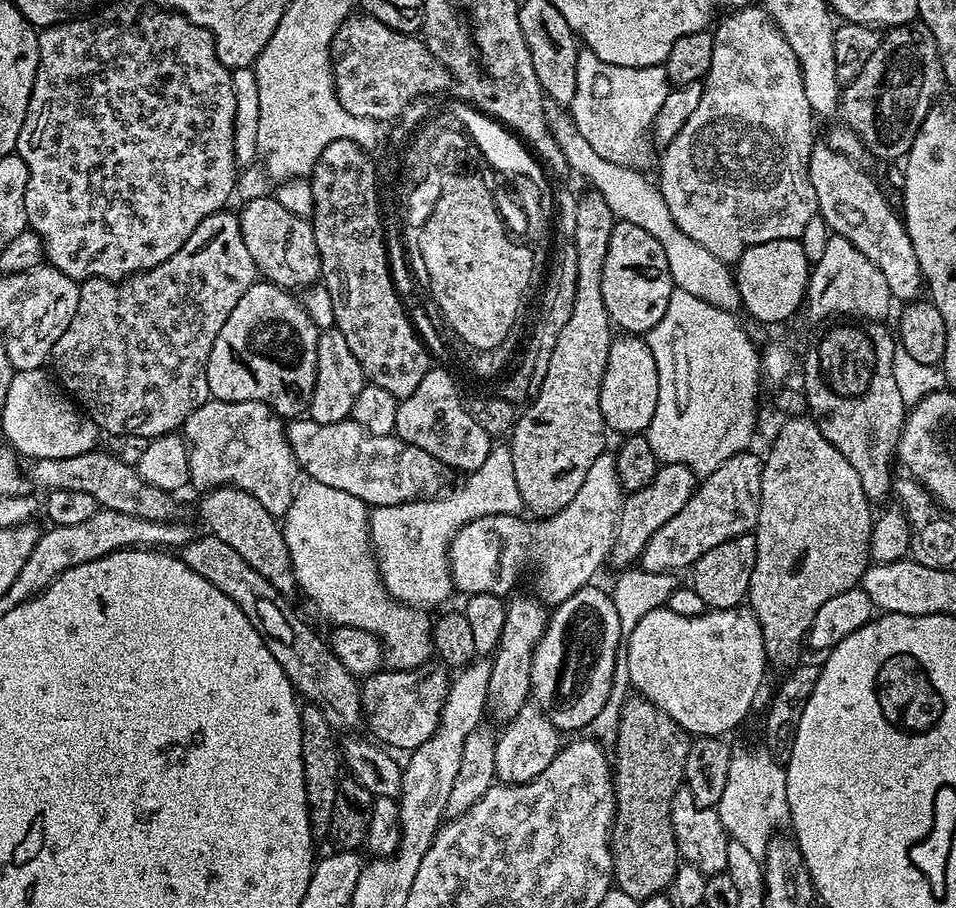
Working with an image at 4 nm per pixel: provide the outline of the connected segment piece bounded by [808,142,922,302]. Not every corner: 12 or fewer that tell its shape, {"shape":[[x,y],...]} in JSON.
{"shape":[[813,143],[819,219],[882,270],[893,301],[922,292],[903,219],[853,157]]}

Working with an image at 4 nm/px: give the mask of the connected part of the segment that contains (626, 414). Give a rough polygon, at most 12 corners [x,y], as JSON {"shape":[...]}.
{"shape":[[613,339],[602,374],[604,427],[644,434],[658,407],[647,339]]}

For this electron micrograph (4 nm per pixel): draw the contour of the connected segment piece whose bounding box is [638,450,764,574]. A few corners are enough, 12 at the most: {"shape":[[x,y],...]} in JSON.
{"shape":[[761,457],[703,477],[646,542],[645,572],[691,569],[755,529]]}

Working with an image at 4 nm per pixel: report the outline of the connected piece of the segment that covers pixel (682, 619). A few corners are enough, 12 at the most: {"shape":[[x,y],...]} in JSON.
{"shape":[[751,607],[650,610],[622,664],[693,737],[753,711],[766,654]]}

